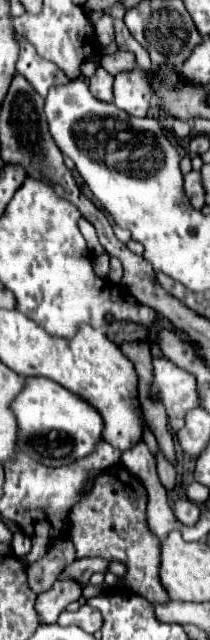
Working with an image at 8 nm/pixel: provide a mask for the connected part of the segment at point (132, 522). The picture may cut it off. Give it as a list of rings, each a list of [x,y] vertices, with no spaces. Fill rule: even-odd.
[[[122,464],[100,472],[96,476],[92,492],[84,496],[70,512],[70,522],[74,522],[76,558],[100,556],[106,560],[118,560],[126,564],[130,572],[128,576],[124,576],[126,588],[138,592],[150,602],[164,602],[168,600],[168,594],[158,580],[160,540],[156,534],[152,534],[146,522],[146,504],[146,488]]]

